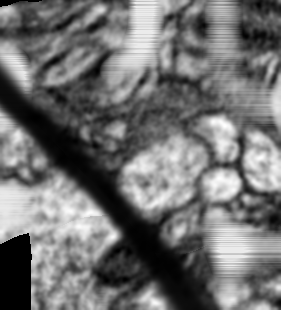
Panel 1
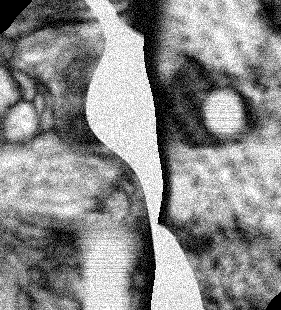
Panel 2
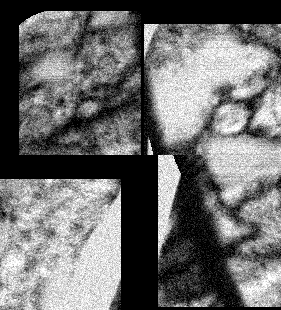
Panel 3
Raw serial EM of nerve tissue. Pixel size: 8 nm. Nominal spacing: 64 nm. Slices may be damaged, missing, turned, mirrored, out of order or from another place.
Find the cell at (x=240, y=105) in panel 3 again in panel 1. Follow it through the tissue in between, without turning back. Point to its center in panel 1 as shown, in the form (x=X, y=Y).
(x=221, y=184)

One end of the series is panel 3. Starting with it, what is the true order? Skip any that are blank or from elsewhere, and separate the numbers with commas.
3, 2, 1

